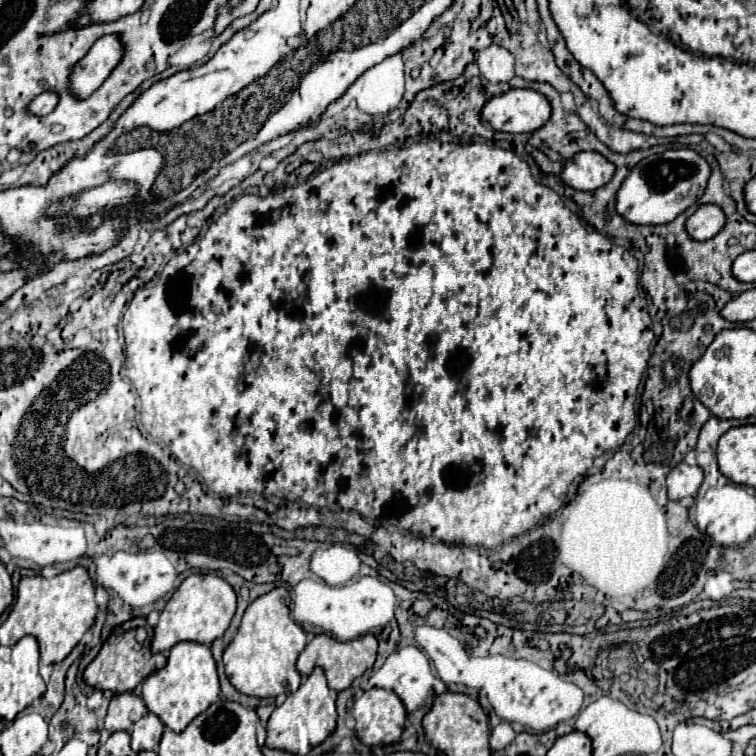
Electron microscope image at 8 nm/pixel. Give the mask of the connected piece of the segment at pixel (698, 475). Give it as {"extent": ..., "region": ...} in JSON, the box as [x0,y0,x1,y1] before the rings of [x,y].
{"extent":[668,461,704,501],"region":[[[684,461],[678,463],[668,473],[668,497],[678,501],[682,497],[694,497],[700,483],[704,479],[704,473],[698,465],[686,465]]]}

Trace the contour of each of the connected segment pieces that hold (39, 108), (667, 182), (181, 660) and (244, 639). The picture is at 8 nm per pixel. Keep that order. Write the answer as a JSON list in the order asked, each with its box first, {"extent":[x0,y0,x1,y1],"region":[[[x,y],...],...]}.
[{"extent":[30,93,58,115],"region":[[[42,93],[30,103],[30,113],[34,115],[48,115],[58,105],[58,93]]]},{"extent":[616,149,710,225],"region":[[[672,149],[658,155],[650,155],[640,161],[624,179],[616,195],[616,211],[636,225],[662,225],[674,221],[696,199],[698,187],[706,189],[710,177],[710,165],[692,149]]]},{"extent":[142,641,220,733],"region":[[[182,641],[174,645],[168,651],[168,663],[144,679],[144,691],[142,691],[142,699],[148,711],[158,715],[160,721],[176,733],[184,731],[194,717],[198,717],[212,703],[216,703],[218,695],[220,695],[220,683],[212,651],[208,645],[194,641]]]},{"extent":[224,587,306,697],"region":[[[274,587],[272,591],[254,599],[244,611],[242,623],[224,651],[224,667],[230,683],[252,697],[276,697],[280,693],[292,693],[298,689],[302,675],[296,669],[296,659],[306,647],[304,629],[290,619],[288,591]]]}]

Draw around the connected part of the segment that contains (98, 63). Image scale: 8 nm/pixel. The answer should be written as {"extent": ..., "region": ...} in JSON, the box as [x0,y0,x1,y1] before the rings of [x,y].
{"extent":[70,35,122,99],"region":[[[106,35],[100,37],[88,55],[76,63],[70,81],[72,81],[72,93],[78,99],[84,99],[92,95],[104,81],[106,77],[116,69],[118,61],[122,61],[122,41],[118,35]]]}

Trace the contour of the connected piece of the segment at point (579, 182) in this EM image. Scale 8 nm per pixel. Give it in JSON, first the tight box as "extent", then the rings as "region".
{"extent":[560,151,614,191],"region":[[[582,151],[566,163],[560,177],[574,189],[596,191],[614,177],[614,163],[606,161],[606,157],[596,151]]]}

